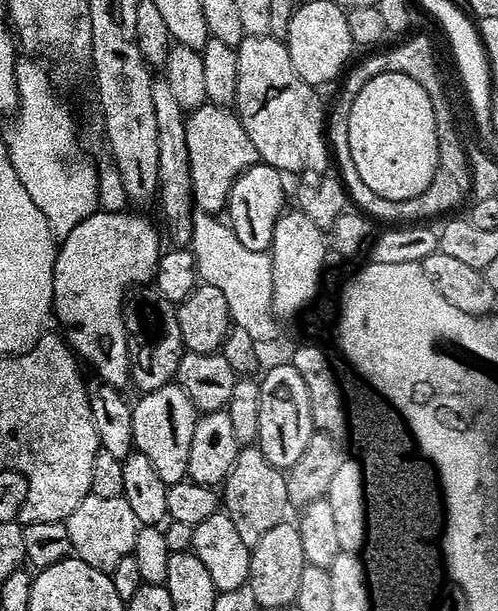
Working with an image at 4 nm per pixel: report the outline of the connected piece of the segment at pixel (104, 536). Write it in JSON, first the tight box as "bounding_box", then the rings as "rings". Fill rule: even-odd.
{"bounding_box":[65,493,141,572],"rings":[[[92,493],[86,494],[81,504],[73,508],[65,523],[74,557],[108,572],[115,569],[118,561],[131,554],[133,540],[137,538],[141,525],[137,516],[133,516],[133,508],[129,508],[129,500],[121,496],[97,496]]]}

